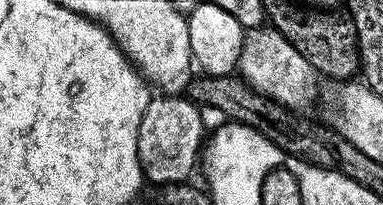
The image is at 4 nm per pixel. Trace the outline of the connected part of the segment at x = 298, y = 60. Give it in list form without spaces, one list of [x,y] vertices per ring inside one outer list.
[[[270,25],[246,28],[237,71],[252,89],[277,101],[282,107],[290,107],[296,113],[310,112],[321,82],[315,67],[309,65],[309,61],[297,53],[295,46]]]

